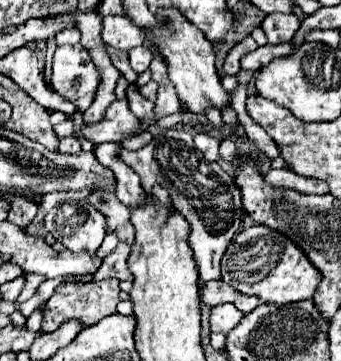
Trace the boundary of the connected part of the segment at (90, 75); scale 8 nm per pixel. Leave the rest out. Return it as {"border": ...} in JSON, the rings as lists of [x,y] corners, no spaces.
{"border":[[[57,46],[51,86],[59,94],[69,98],[77,110],[85,112],[97,94],[97,84],[101,84],[101,76],[83,46]]]}

